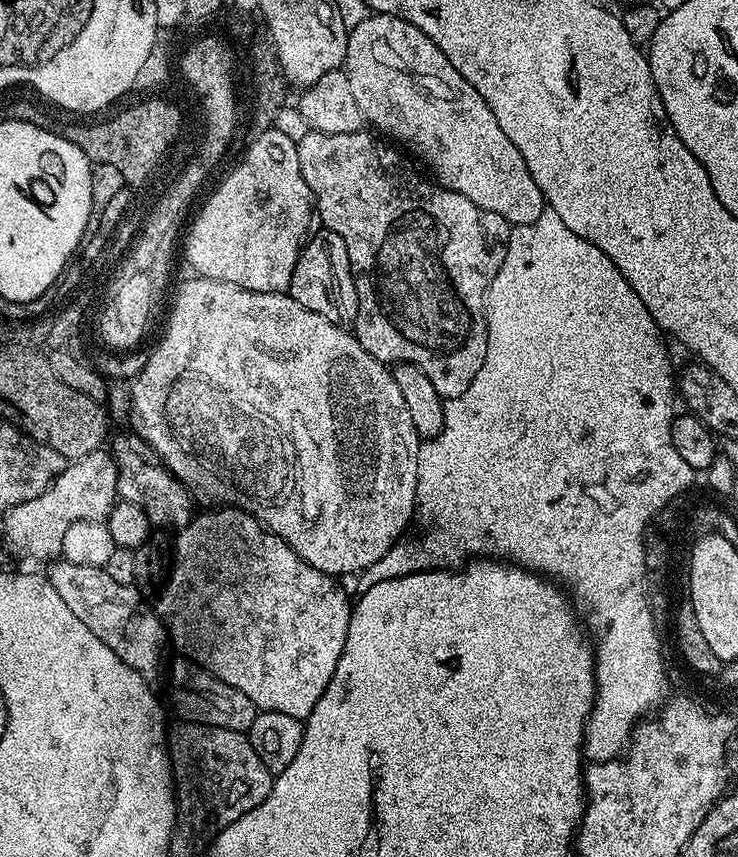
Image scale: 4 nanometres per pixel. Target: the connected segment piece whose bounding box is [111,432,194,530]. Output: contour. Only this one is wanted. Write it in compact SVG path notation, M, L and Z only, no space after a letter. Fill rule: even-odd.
M130 432L118 437L112 448L112 456L117 468L117 495L123 501L140 507L151 525L156 528L174 526L173 528L179 530L192 522L194 511L192 512L191 491L165 467L148 441L142 439L137 433Z

